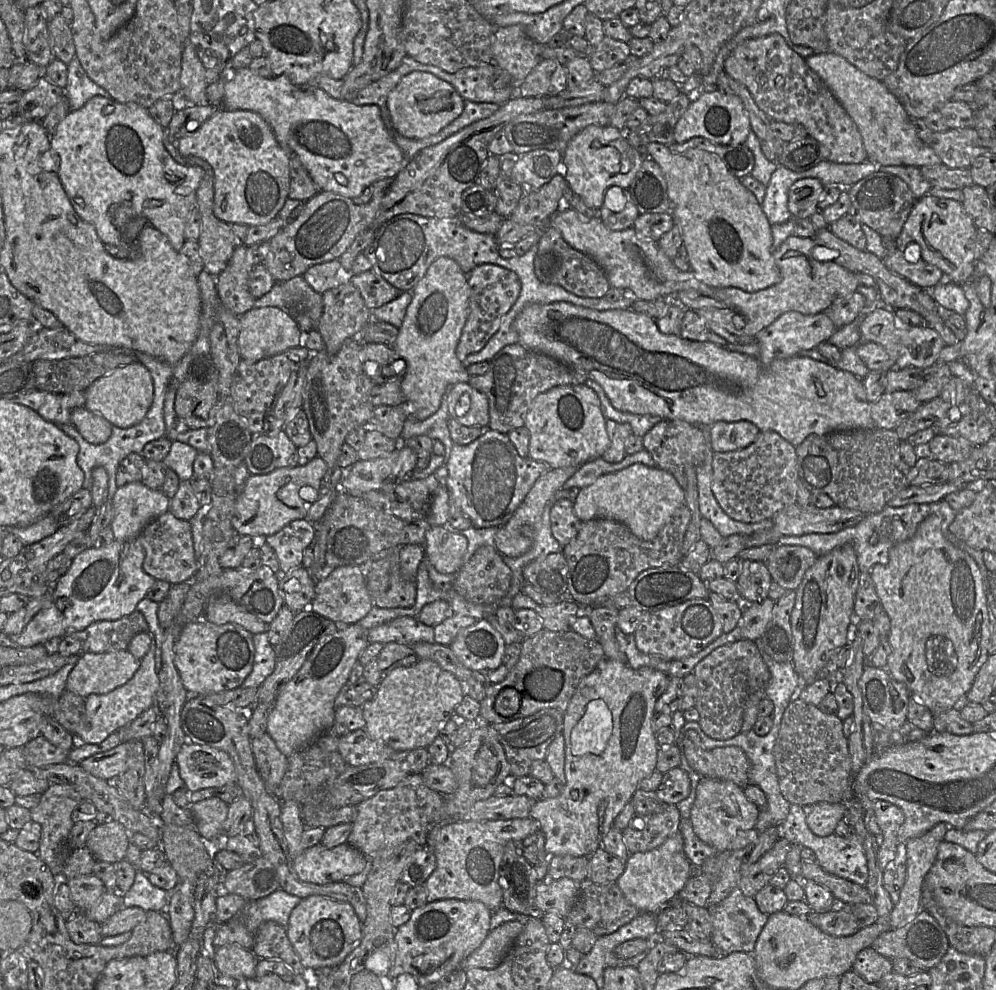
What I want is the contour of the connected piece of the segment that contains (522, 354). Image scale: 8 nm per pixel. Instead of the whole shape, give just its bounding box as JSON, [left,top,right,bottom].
[468,343,587,434]

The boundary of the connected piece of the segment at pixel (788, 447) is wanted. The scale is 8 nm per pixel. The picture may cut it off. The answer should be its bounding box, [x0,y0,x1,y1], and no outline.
[712,431,798,523]

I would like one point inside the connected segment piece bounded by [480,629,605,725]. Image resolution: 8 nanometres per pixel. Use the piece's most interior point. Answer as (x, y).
(551, 665)

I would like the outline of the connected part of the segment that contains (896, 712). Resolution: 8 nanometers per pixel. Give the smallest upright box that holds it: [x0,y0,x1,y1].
[859,665,910,729]

